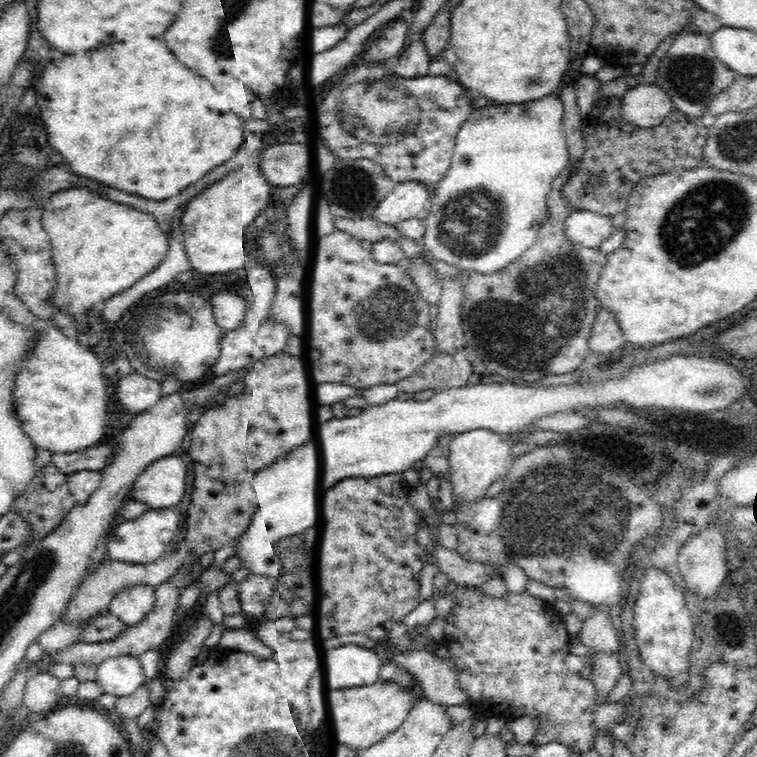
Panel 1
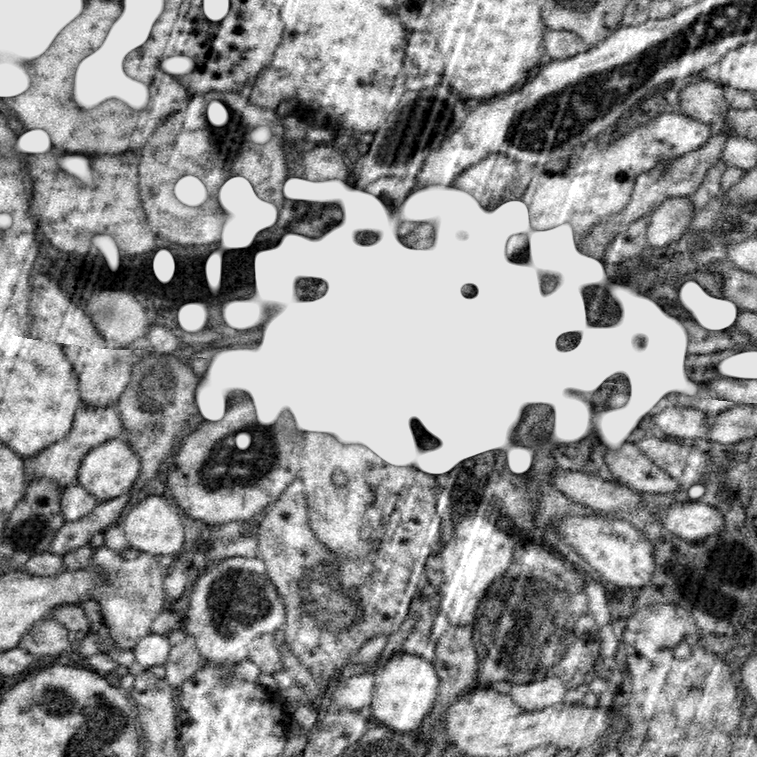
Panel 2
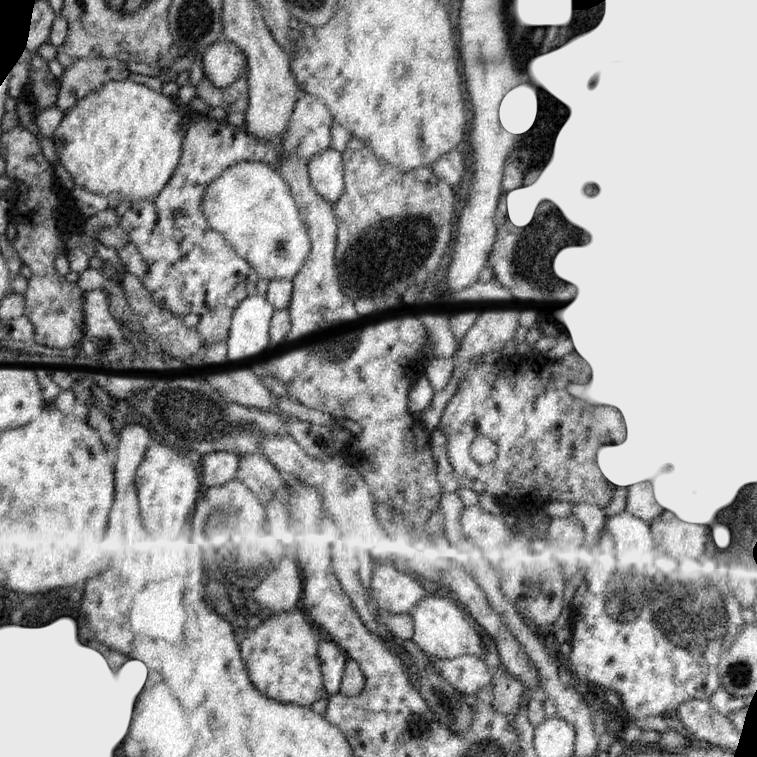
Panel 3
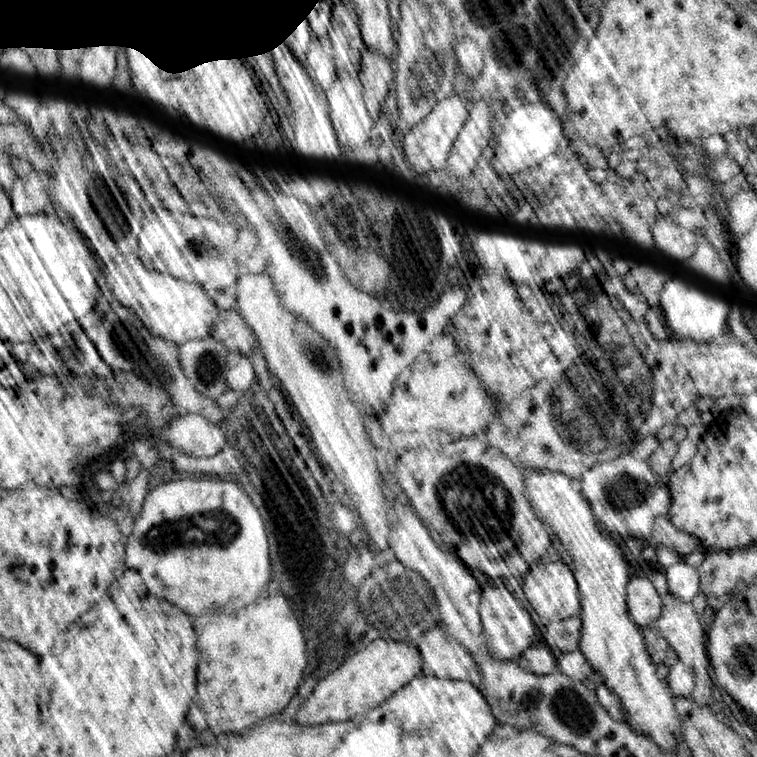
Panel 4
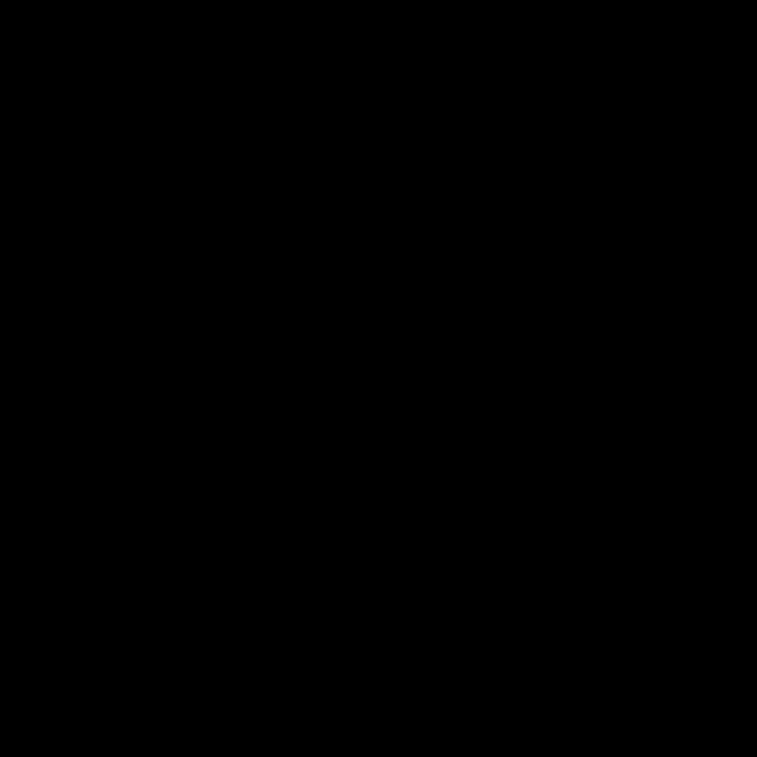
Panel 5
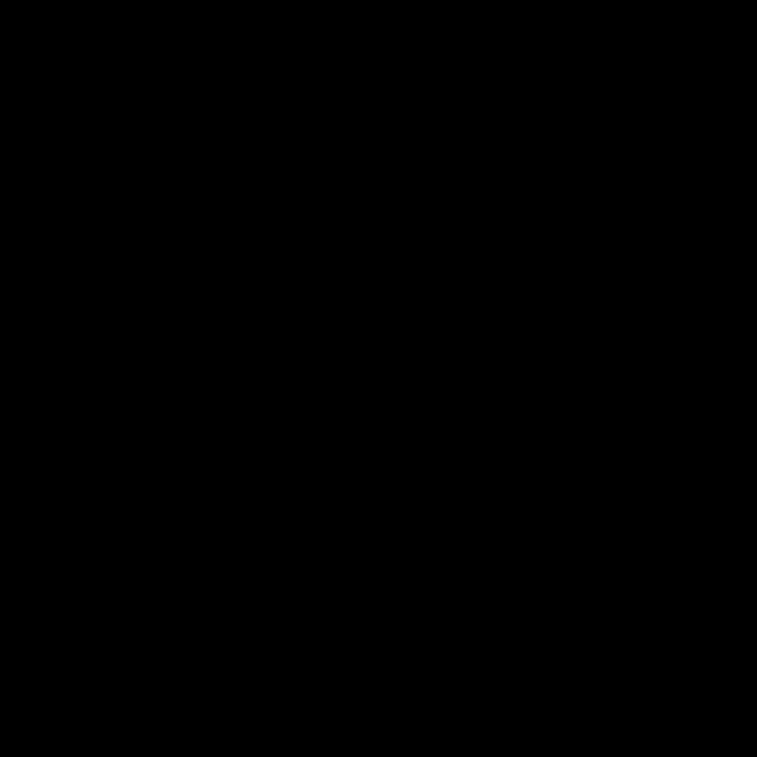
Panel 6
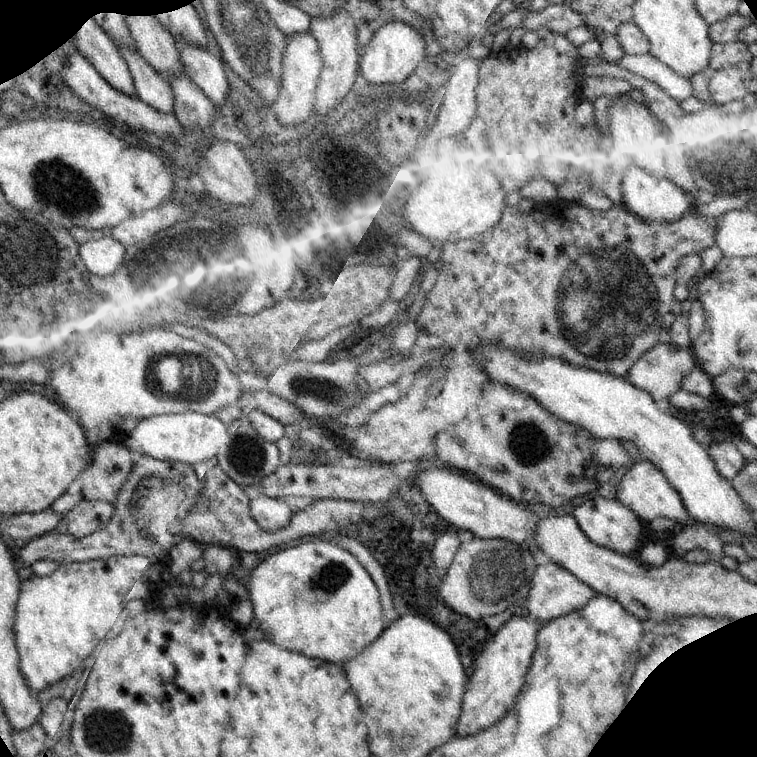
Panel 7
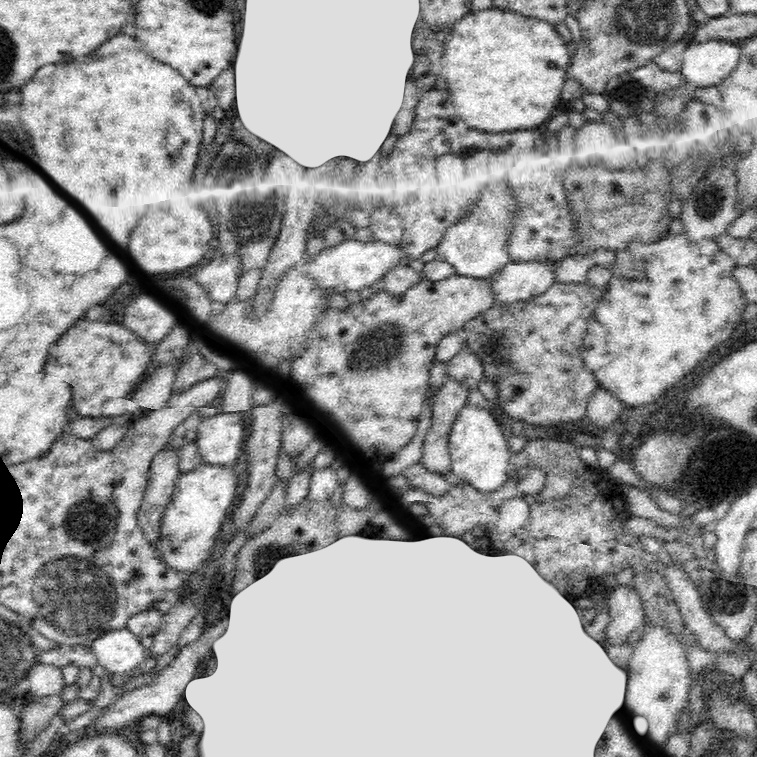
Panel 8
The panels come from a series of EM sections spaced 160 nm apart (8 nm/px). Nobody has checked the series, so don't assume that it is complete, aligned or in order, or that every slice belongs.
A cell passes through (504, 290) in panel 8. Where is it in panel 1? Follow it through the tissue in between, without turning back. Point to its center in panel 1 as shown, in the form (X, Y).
(589, 228)

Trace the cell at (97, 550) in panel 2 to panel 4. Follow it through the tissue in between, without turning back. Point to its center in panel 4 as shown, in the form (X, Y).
(644, 604)

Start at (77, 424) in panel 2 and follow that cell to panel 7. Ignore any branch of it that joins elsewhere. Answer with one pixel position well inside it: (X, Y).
(556, 592)

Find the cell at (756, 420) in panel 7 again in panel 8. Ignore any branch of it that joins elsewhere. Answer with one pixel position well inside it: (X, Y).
(120, 652)

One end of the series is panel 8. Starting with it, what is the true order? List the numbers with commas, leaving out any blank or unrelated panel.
8, 3, 1, 7, 4, 2

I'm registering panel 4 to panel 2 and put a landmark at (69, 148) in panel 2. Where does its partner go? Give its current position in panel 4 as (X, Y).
(188, 692)

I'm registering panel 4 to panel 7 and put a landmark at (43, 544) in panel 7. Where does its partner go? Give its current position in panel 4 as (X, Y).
(13, 363)

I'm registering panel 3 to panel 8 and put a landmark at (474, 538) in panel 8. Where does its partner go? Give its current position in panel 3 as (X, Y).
(525, 319)

